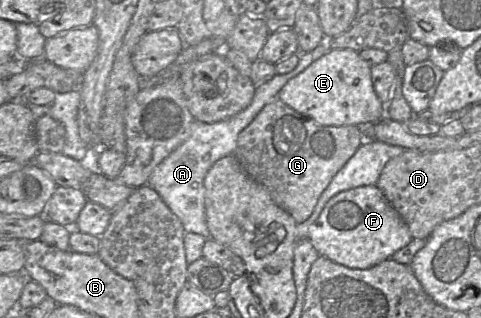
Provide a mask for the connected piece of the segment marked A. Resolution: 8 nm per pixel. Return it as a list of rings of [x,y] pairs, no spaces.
[[[323,37],[322,42],[314,48],[312,51],[299,54],[299,61],[296,67],[286,74],[275,74],[270,80],[260,83],[255,87],[255,93],[251,103],[241,112],[236,115],[216,123],[204,123],[198,120],[194,120],[189,137],[179,145],[168,157],[166,157],[159,165],[155,167],[148,183],[161,197],[164,203],[168,206],[173,214],[175,214],[181,221],[184,231],[186,233],[191,232],[199,234],[207,239],[211,238],[205,216],[205,194],[204,194],[204,178],[212,167],[212,165],[219,159],[233,155],[237,139],[241,131],[243,131],[262,110],[262,108],[271,100],[277,98],[280,89],[291,78],[302,72],[312,62],[326,54],[329,50],[329,39],[334,37]]]

